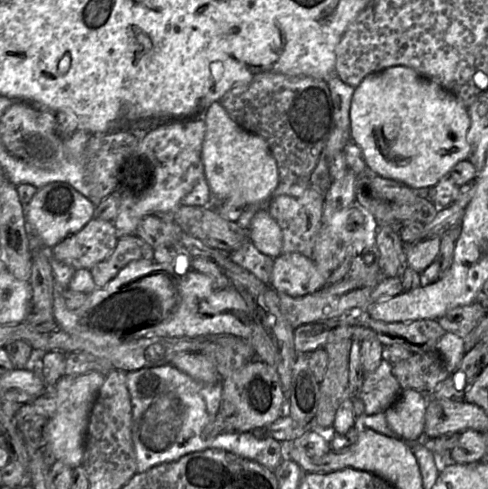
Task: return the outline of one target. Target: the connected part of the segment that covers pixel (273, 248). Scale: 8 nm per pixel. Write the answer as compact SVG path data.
M266 210L254 214L247 230L249 241L260 252L273 258L282 254L282 231Z

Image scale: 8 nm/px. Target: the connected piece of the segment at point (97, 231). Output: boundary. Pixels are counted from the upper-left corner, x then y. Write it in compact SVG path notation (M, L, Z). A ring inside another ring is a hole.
M93 217L80 231L52 248L52 254L74 270L90 270L112 255L118 238L112 222Z

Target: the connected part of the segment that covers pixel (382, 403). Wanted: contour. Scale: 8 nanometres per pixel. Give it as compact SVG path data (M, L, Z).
M383 359L373 373L365 375L359 398L367 415L384 412L402 393L402 388L393 374L393 365Z

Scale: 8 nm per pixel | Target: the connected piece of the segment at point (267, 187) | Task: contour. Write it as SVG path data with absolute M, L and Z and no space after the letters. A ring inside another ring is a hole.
M215 101L203 116L206 133L203 142L204 175L212 195L218 200L240 197L248 205L269 199L280 182L279 170L267 141L243 129Z

